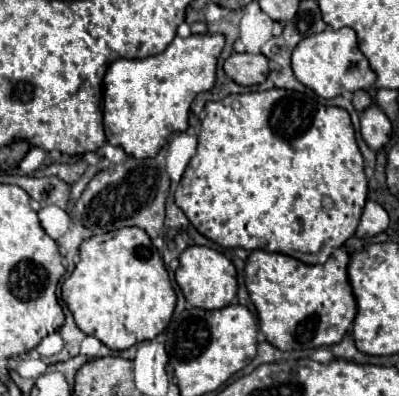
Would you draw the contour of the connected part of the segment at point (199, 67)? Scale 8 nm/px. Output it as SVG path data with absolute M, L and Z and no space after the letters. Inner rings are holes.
M205 33L205 35L191 35L187 39L175 37L173 43L163 53L153 57L117 59L109 67L103 79L103 115L105 115L103 121L105 121L107 141L111 145L123 147L125 153L135 159L155 157L171 133L187 129L187 117L193 99L215 85L217 59L221 55L223 45L225 45L225 37L221 37L221 33Z

